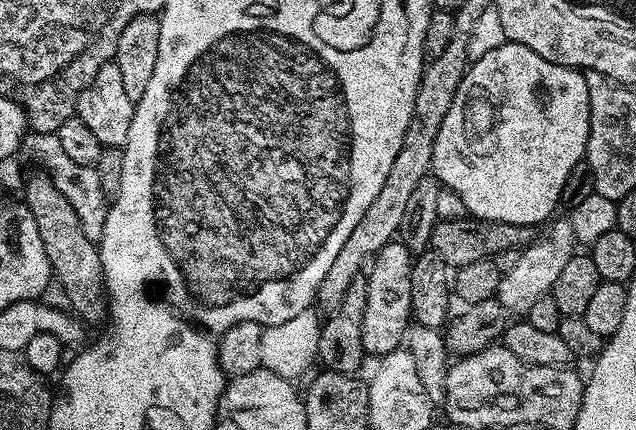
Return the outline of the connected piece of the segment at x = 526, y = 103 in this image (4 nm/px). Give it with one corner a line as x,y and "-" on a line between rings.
507,41
503,45
499,45
499,49
491,49
491,53
483,53
483,57
470,62
463,81
455,93
455,101
451,101
451,109
447,109
447,117
443,117
443,125
439,125
439,137
435,137
435,153
431,164
431,174
441,182
444,190
457,194
459,201
463,201
466,212
474,219
507,221
528,227
541,225
541,222
544,224
554,214
552,211
559,207
563,184
567,182
571,169
575,169
575,165
584,160
588,136
589,86
584,74
574,68
555,65
551,61
539,57
539,53
527,49
527,45

